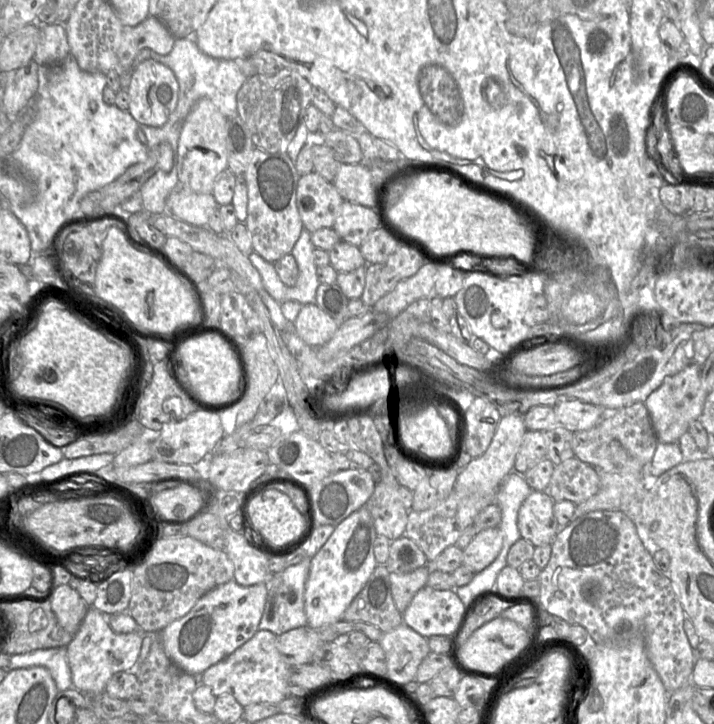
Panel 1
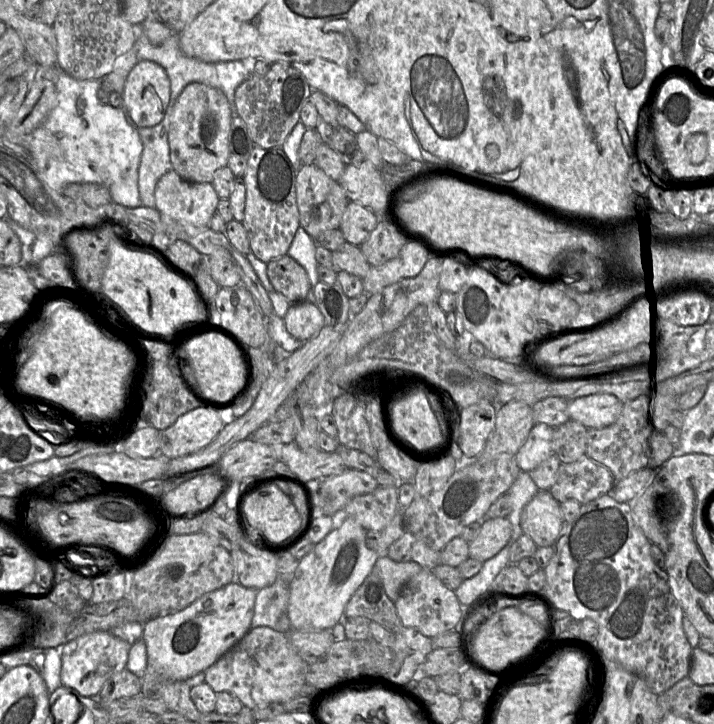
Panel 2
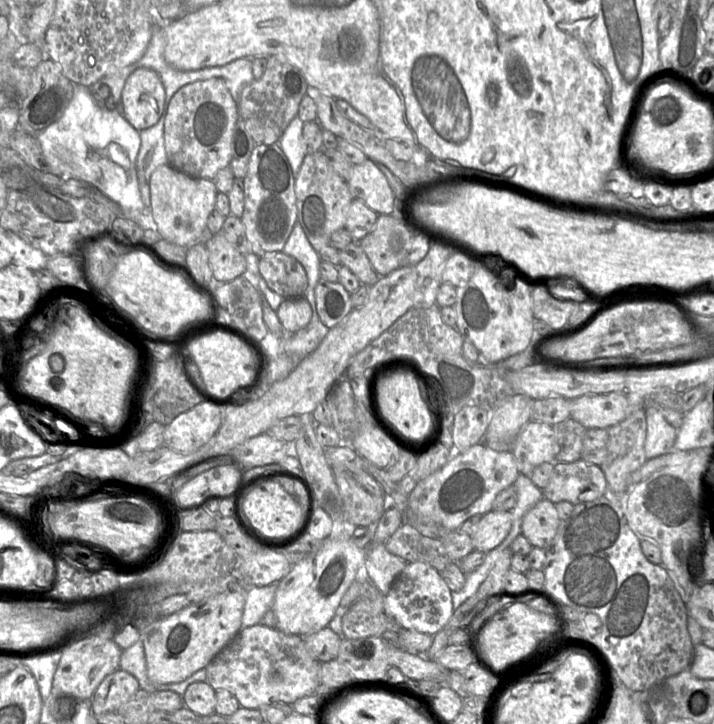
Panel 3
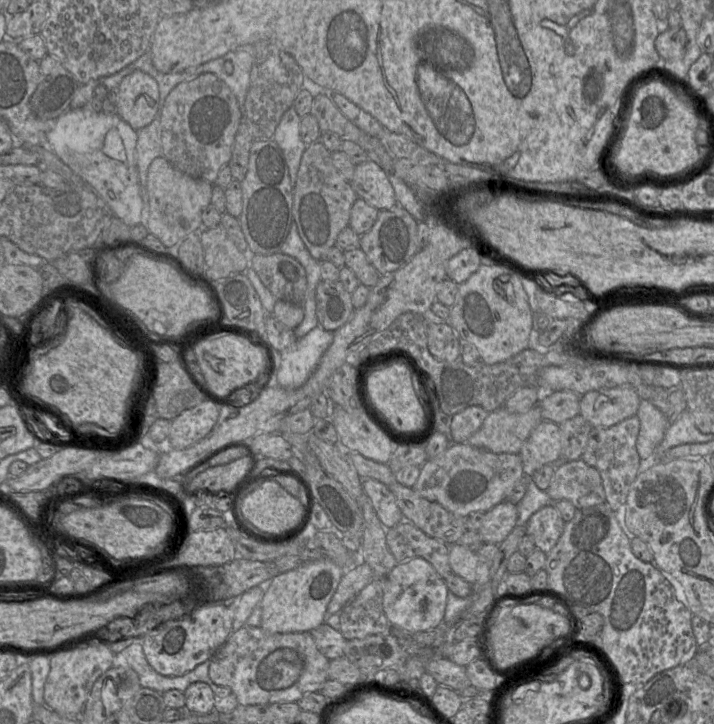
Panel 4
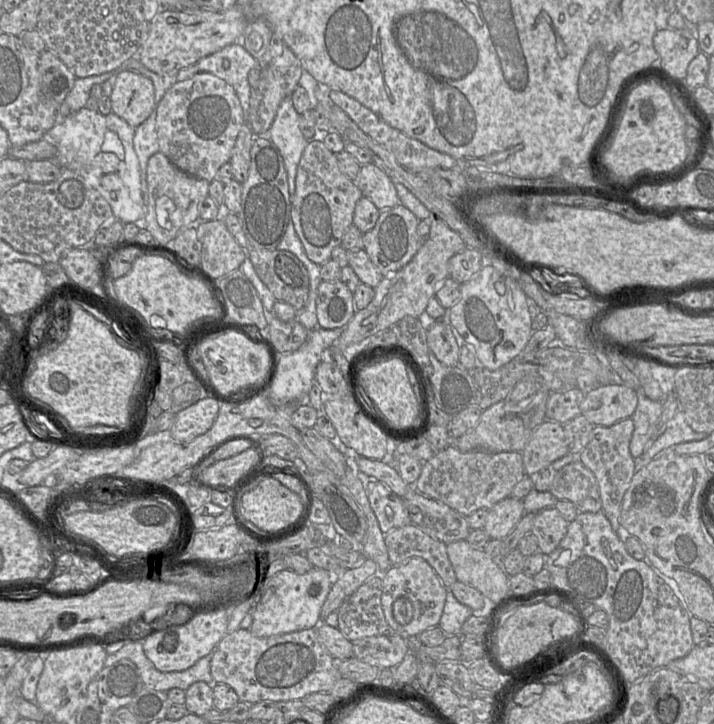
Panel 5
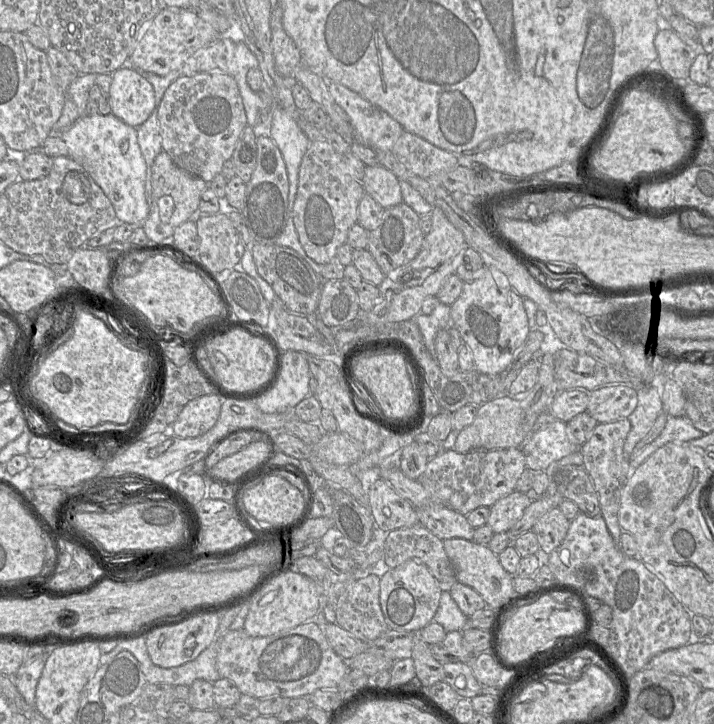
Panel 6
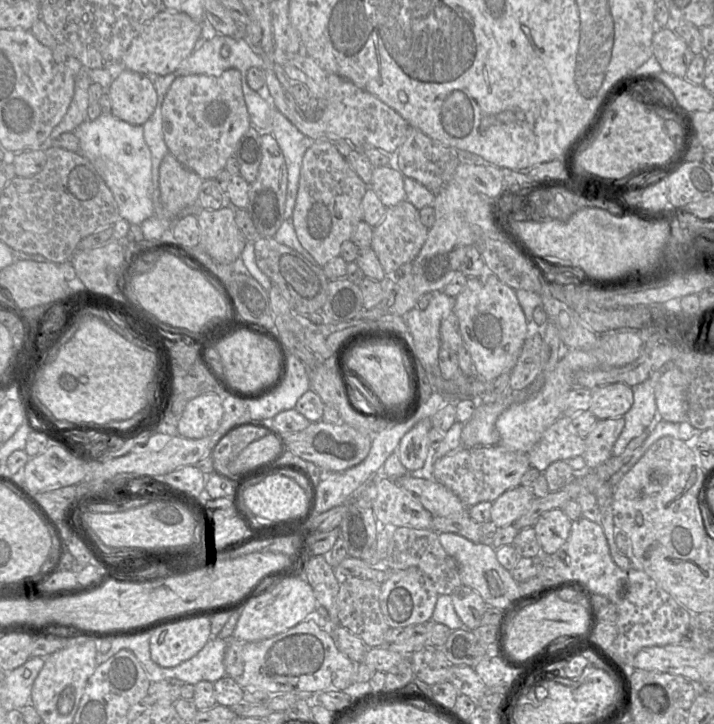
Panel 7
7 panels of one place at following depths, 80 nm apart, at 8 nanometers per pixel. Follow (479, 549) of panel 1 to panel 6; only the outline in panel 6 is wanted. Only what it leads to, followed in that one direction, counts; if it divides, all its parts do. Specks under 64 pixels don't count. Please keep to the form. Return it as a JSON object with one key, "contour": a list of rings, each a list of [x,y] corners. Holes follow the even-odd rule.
{"contour":[[[513,491],[490,507],[487,525],[494,534],[508,532],[522,518],[531,501],[526,493]]]}

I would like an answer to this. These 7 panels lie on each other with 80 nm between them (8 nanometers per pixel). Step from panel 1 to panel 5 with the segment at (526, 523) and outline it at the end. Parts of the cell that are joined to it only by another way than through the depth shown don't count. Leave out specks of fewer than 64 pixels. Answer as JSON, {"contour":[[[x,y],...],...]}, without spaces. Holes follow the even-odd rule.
{"contour":[[[555,507],[536,513],[531,533],[536,537],[542,554],[549,555],[556,549],[567,533],[568,524]]]}

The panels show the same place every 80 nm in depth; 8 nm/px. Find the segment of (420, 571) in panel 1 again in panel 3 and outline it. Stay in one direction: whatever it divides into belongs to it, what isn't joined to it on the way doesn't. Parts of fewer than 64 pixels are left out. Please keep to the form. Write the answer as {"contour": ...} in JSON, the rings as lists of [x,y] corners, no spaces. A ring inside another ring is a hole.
{"contour":[[[372,543],[366,549],[364,566],[368,577],[384,596],[407,564],[404,559],[391,554],[385,544]]]}

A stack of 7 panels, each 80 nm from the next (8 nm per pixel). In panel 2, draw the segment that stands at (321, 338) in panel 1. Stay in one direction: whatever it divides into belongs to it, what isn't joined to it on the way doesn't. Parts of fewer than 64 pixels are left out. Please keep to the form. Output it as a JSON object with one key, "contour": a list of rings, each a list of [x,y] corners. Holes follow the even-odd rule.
{"contour":[[[310,301],[292,302],[283,321],[288,332],[301,342],[310,340],[326,326],[320,309]]]}

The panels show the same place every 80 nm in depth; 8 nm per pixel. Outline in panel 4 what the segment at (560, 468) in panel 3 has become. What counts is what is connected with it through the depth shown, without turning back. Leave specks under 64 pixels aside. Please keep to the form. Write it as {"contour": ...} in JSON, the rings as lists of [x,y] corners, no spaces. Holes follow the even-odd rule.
{"contour":[[[581,459],[568,461],[555,468],[546,493],[553,502],[567,500],[577,509],[605,502],[599,472]]]}

